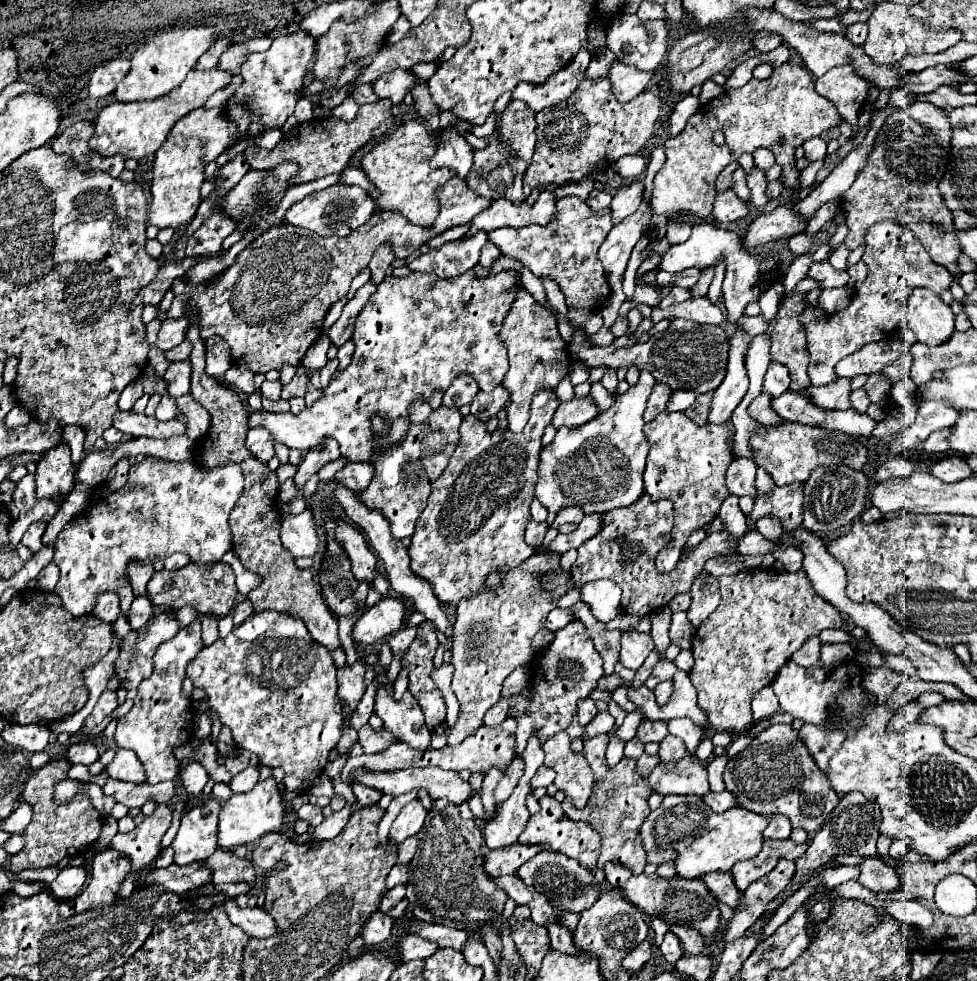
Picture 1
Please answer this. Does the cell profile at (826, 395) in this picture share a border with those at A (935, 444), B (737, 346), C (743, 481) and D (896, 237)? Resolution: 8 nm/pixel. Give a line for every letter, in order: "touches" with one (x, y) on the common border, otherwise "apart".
A: apart
B: apart
C: apart
D: touches (824, 384)

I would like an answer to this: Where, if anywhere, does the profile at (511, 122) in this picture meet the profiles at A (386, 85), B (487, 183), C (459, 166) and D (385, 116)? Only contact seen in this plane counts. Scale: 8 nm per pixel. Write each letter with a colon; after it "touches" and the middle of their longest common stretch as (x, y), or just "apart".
A: apart
B: touches (507, 149)
C: apart
D: apart

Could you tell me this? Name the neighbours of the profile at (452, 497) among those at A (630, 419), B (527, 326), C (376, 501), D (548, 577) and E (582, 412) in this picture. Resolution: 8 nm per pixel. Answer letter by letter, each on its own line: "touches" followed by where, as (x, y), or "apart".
A: touches (536, 472)
B: touches (529, 409)
C: touches (437, 477)
D: touches (475, 593)
E: touches (554, 412)

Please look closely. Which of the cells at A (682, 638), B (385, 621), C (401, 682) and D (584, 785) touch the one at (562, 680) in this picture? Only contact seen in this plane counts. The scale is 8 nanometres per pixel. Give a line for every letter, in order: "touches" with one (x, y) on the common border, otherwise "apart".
A: apart
B: apart
C: apart
D: touches (554, 734)

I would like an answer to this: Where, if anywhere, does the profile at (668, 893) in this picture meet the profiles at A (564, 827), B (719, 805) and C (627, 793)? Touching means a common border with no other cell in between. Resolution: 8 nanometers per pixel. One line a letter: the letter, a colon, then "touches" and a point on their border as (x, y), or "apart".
A: touches (604, 877)
B: apart
C: touches (623, 866)

